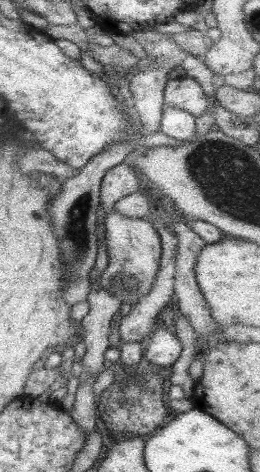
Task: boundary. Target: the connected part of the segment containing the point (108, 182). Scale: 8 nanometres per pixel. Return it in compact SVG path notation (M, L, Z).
M119 163L105 171L100 182L99 204L105 215L110 213L113 205L125 196L139 190L137 171L132 166Z

